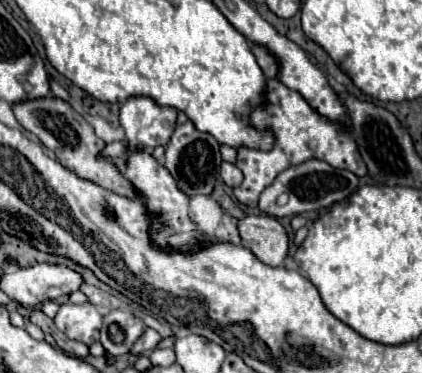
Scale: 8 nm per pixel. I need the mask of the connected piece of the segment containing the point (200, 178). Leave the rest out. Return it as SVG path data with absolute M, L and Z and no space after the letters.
M192 121L178 125L170 143L166 145L166 163L164 165L186 195L198 195L198 193L210 195L214 189L216 175L220 173L220 163L222 163L222 157L220 157L218 141L212 135L198 131Z

